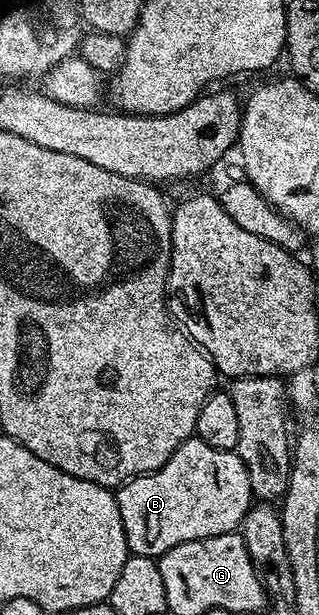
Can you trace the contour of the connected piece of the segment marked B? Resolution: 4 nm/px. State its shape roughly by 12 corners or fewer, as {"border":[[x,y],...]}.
{"border":[[182,442],[115,489],[129,553],[237,531],[254,503],[235,451]]}

